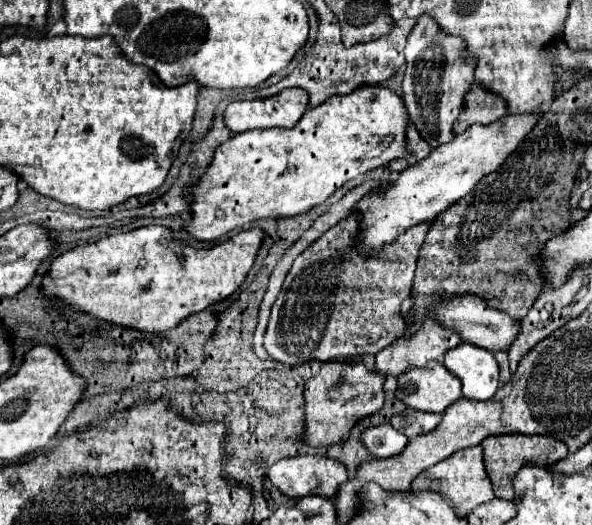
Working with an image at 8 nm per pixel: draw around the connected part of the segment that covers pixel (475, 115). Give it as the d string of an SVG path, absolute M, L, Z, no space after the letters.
M479 84L467 94L467 108L459 116L459 124L455 124L455 134L465 132L471 124L491 124L503 116L507 116L505 100Z

